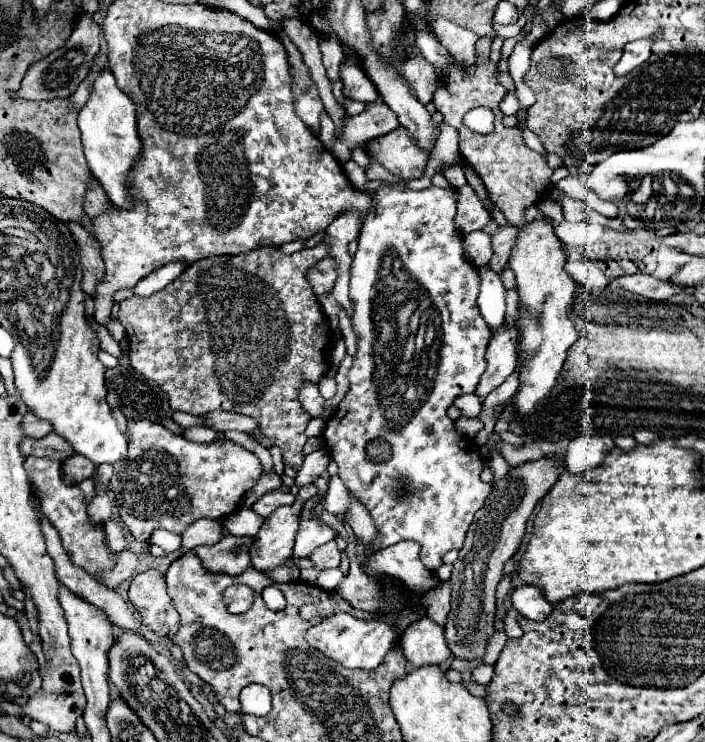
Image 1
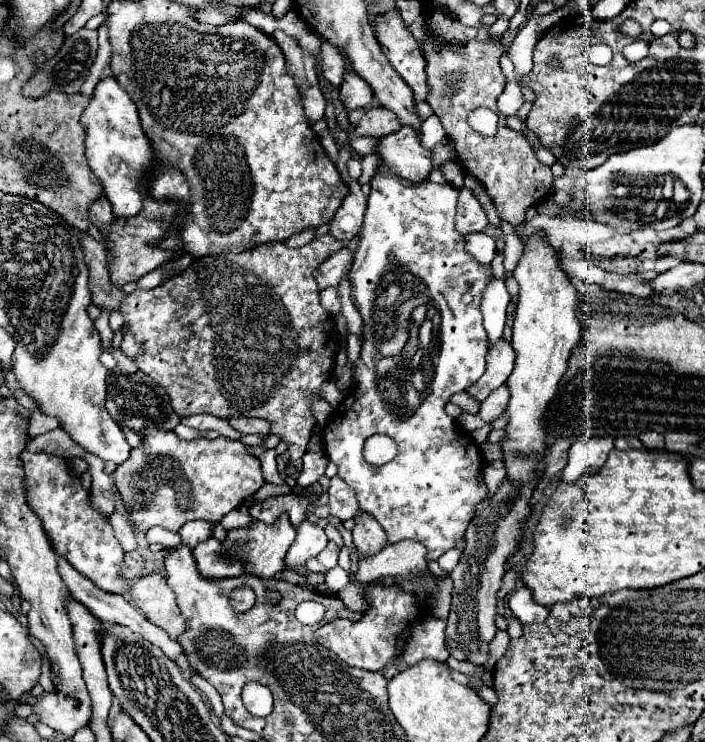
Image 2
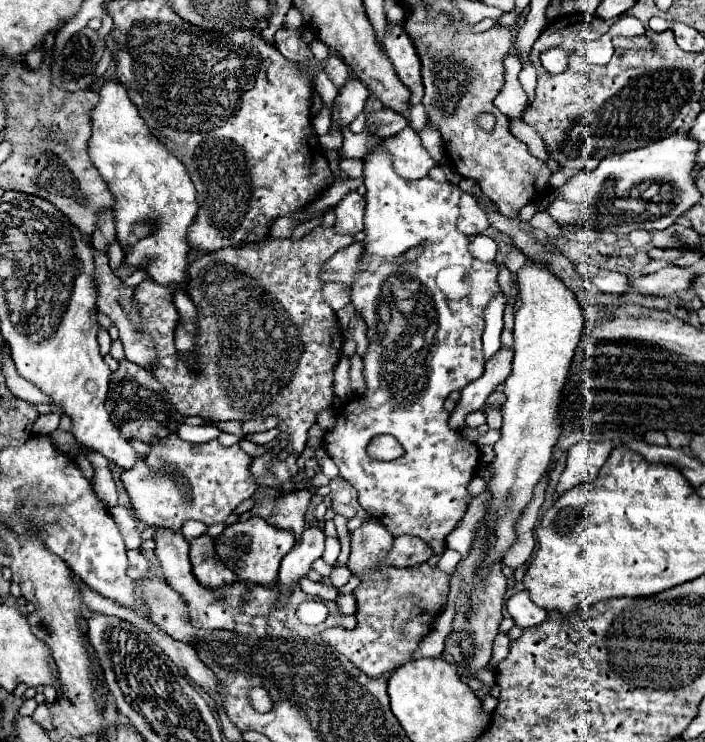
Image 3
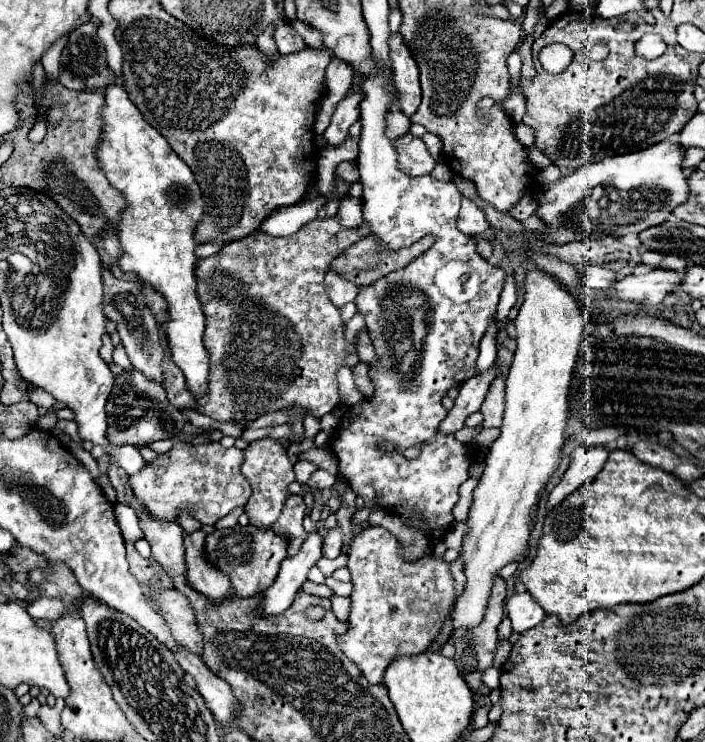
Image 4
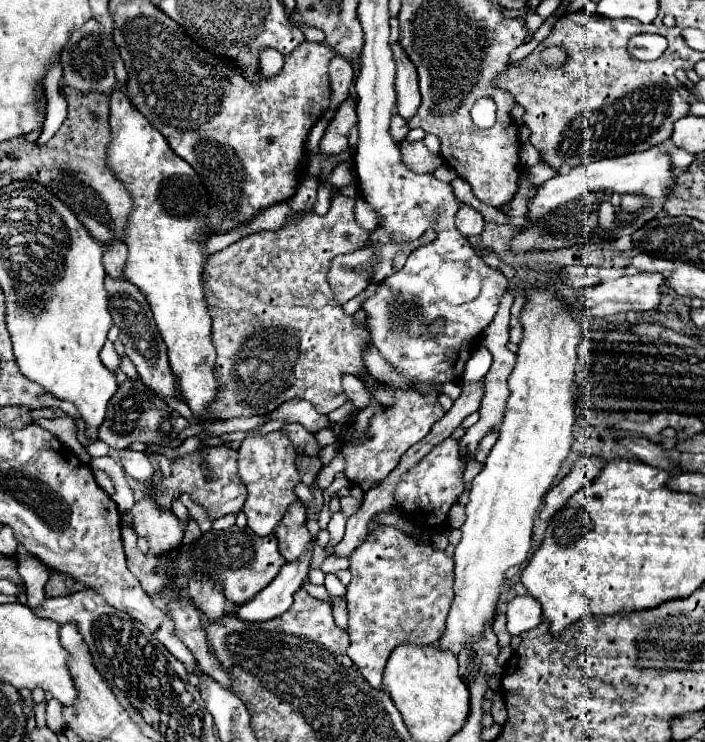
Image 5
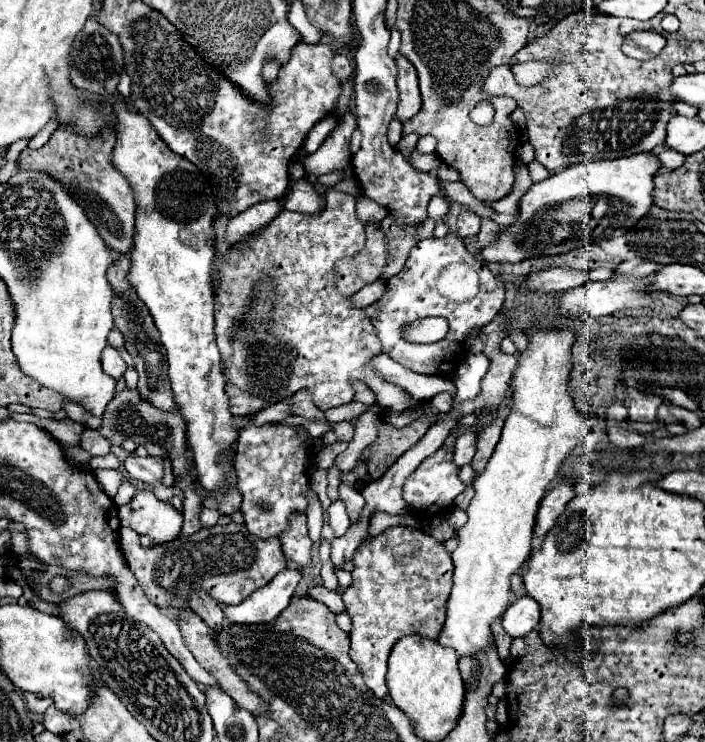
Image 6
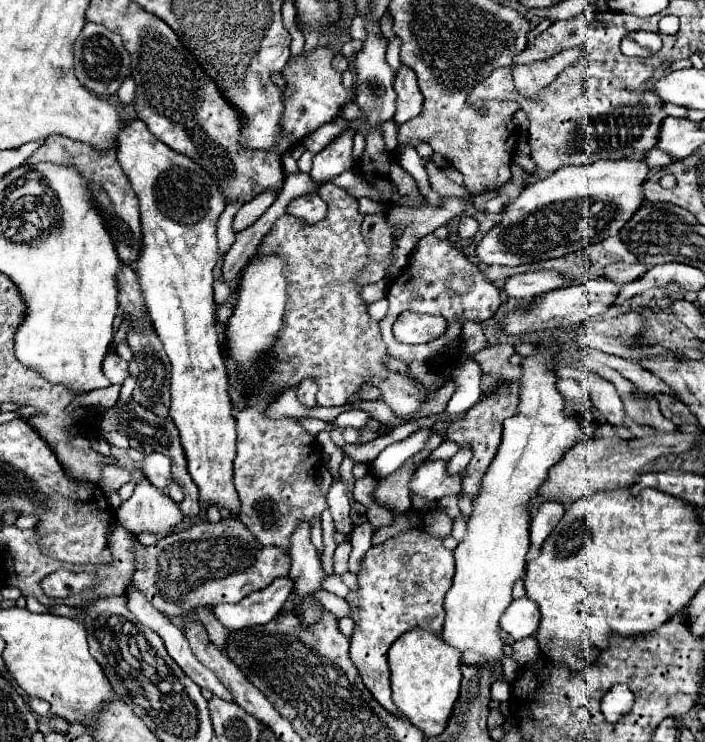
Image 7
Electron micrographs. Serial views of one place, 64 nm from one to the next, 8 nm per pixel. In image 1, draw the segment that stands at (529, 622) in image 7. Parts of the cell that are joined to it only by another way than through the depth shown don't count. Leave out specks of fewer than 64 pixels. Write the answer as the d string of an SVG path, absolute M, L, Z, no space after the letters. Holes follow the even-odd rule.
M530 584L518 586L512 592L512 606L530 620L544 620L554 608L554 604L544 598L544 590Z

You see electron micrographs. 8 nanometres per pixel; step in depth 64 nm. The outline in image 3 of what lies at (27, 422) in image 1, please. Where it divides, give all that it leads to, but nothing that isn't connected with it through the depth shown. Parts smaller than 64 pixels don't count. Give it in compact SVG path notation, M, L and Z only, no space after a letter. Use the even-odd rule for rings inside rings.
M50 412L50 414L38 416L36 418L36 424L32 426L34 428L34 434L36 436L44 436L44 434L48 434L48 430L56 430L58 428L58 422L60 422L60 414L58 412Z

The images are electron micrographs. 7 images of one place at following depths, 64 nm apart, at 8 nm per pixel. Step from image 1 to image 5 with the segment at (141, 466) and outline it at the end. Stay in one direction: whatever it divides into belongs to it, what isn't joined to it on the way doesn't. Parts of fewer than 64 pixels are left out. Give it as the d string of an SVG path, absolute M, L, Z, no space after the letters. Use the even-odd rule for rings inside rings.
M212 446L212 448L208 448L208 456L200 456L200 450L190 452L190 454L182 454L182 456L172 460L172 472L168 478L160 480L160 490L154 488L152 480L144 480L142 488L164 510L172 508L172 500L180 498L182 494L188 494L192 498L192 502L196 502L198 506L202 506L208 512L210 520L240 512L244 502L246 502L248 490L244 488L244 482L238 476L236 456L238 456L238 452L228 448L228 446ZM200 460L208 460L208 468L212 468L212 480L208 480L204 476L204 468L200 468Z

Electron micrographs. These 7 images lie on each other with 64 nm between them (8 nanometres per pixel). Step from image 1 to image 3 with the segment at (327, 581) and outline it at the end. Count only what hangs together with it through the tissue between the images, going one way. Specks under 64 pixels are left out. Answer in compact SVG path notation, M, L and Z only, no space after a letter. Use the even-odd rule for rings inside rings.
M336 566L330 572L330 582L332 582L334 588L342 588L348 580L350 580L350 570L346 566Z

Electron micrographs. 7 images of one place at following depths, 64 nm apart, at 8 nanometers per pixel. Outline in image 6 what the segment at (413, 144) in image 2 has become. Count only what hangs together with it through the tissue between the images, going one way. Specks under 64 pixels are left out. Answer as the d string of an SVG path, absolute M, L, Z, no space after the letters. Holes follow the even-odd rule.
M414 150L410 160L412 160L412 166L416 170L420 170L420 172L436 172L440 168L440 164L442 164L438 154L422 154L418 150Z

